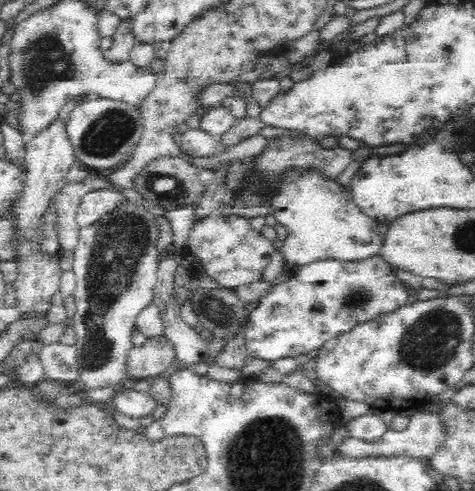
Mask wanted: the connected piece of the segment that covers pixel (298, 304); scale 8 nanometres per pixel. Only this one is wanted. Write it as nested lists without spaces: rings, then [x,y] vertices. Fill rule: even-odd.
[[[379,254],[359,261],[326,259],[311,262],[275,282],[258,302],[259,306],[251,312],[243,334],[246,351],[250,358],[262,358],[270,363],[278,358],[296,358],[311,350],[319,351],[328,340],[353,330],[358,324],[391,314],[405,306],[410,296],[409,288],[396,276],[394,267]]]

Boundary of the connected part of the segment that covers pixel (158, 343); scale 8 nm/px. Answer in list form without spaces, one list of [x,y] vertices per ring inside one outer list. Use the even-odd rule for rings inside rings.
[[[165,336],[146,337],[142,346],[132,346],[127,352],[127,378],[151,380],[172,366],[176,350]]]

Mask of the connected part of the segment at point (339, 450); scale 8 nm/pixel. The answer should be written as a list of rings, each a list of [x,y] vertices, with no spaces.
[[[418,409],[409,416],[409,424],[406,429],[396,431],[392,428],[380,436],[374,442],[367,442],[360,438],[344,438],[338,446],[336,446],[335,455],[348,459],[366,459],[366,458],[379,458],[379,457],[396,457],[407,456],[423,460],[424,462],[430,461],[432,454],[438,450],[440,442],[444,442],[443,428],[437,421],[436,415],[430,411]]]

